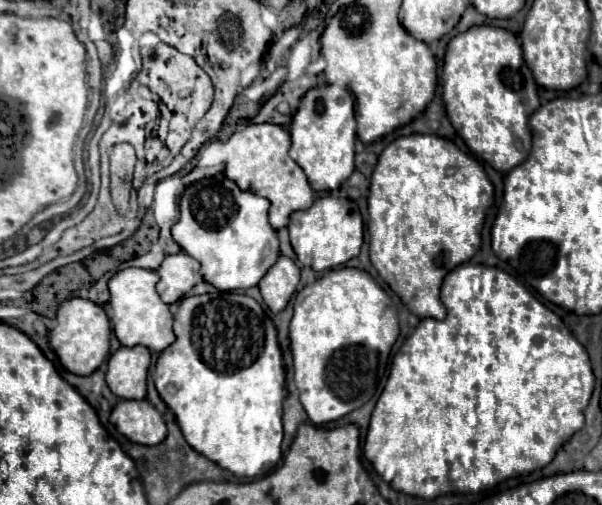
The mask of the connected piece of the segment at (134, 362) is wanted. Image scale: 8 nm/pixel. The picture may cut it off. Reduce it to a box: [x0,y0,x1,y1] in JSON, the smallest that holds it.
[106,346,150,398]

